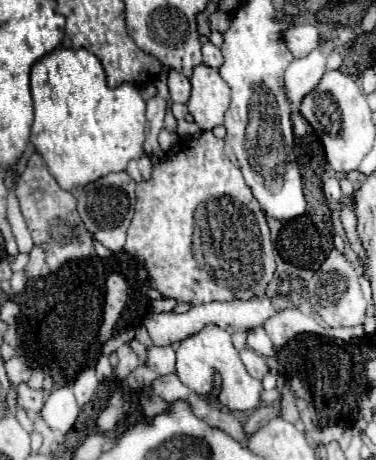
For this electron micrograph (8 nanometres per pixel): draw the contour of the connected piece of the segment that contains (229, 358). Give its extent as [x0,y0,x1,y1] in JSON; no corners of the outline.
[177,324,263,410]

